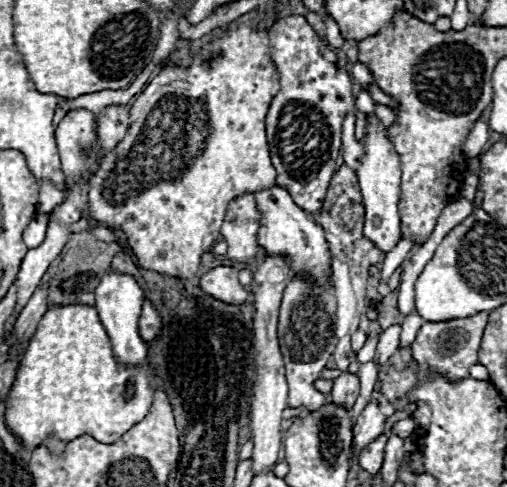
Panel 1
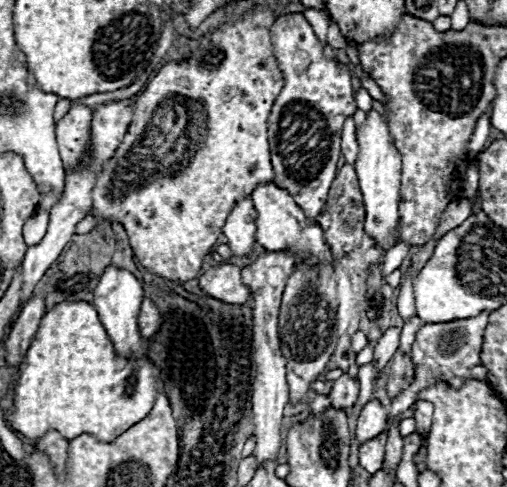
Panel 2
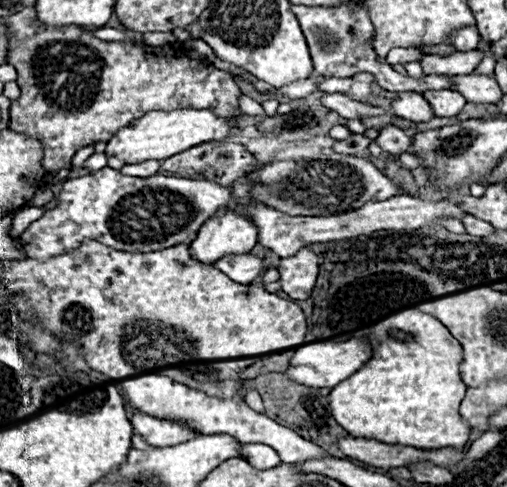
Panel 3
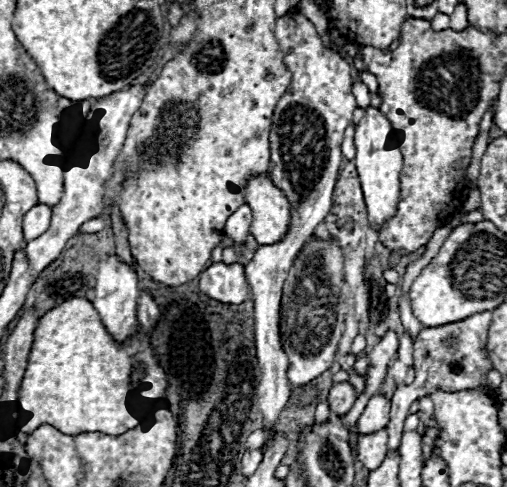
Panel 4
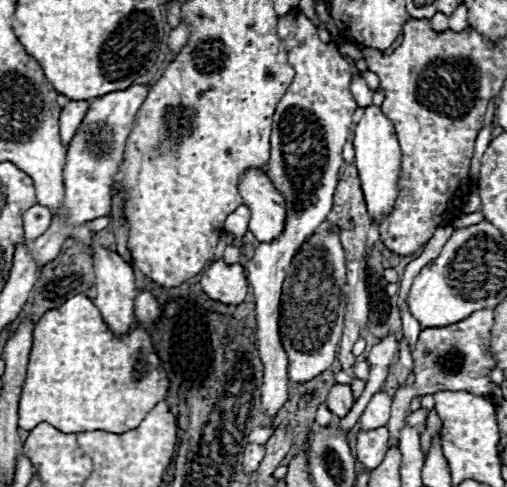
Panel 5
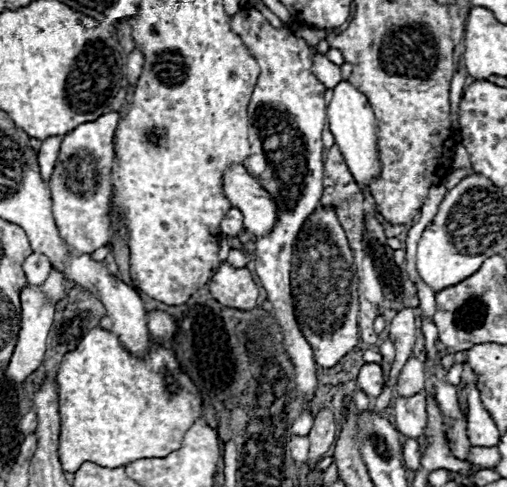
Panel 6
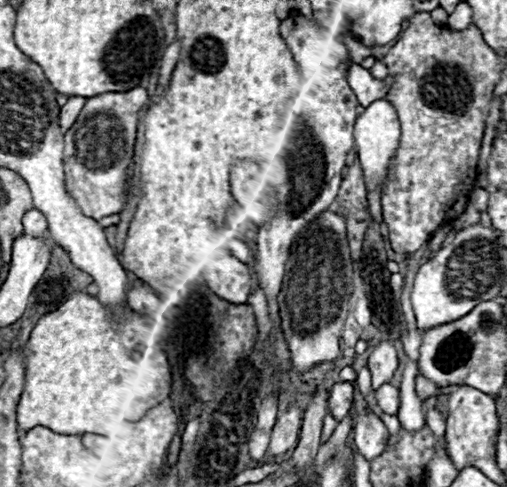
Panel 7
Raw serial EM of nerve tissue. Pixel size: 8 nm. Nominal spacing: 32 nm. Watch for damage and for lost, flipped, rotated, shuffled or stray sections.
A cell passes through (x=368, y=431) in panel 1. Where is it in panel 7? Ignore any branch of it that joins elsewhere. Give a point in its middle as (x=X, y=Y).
(x=389, y=398)

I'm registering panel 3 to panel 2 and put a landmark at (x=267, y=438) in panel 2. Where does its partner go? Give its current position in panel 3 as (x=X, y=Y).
(x=446, y=211)

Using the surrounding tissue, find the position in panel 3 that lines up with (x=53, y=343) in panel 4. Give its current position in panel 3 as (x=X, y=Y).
(x=376, y=420)

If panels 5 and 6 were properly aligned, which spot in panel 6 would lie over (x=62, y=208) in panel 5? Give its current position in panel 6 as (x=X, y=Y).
(x=59, y=250)

